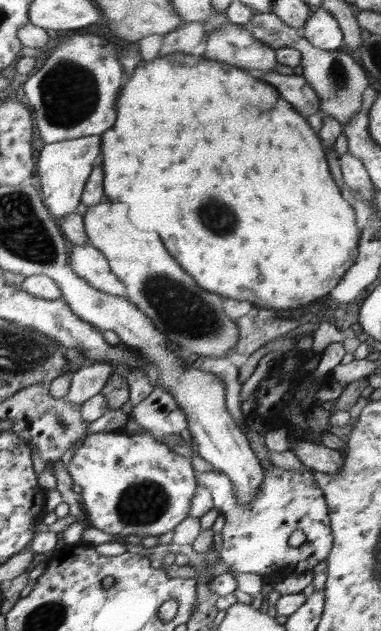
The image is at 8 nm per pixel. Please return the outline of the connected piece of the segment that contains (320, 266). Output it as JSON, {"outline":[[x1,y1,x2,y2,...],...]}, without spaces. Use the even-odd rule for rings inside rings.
{"outline":[[177,52,156,57,152,61,142,60,140,65,136,66,130,80,120,90,120,96,116,98,116,114,118,116,114,126,106,130,106,134,101,135,101,154,104,157,101,168,104,170,105,200,128,204,130,222,142,231,154,230,154,233,162,239,170,256,190,274,198,286,202,286,202,289,221,294,225,298,248,300,258,307,270,307,276,310,296,309,318,302,330,294,336,282,344,276,344,272,354,265,358,257,358,240,361,231,356,224,352,204,341,196,331,176,320,138,305,118,296,109,292,110,291,104,280,98,276,87,261,80,256,73,250,75,244,69,240,69,240,66,208,59,198,52,190,55]]}

